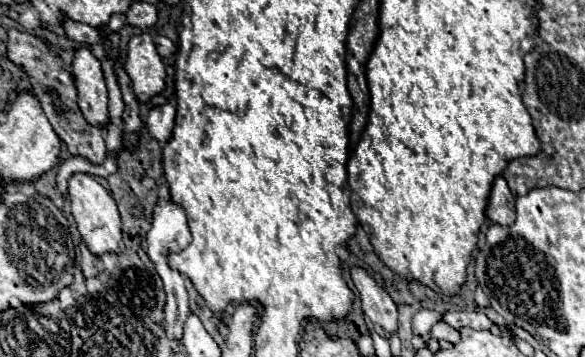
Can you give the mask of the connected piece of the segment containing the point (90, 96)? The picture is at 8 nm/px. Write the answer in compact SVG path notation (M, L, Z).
M87 46L75 50L73 64L71 64L75 84L79 90L79 108L87 122L95 126L107 126L109 112L107 112L107 86L101 70L101 62L91 54Z

